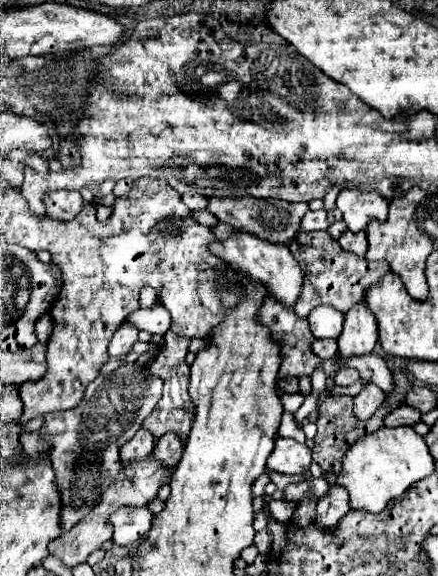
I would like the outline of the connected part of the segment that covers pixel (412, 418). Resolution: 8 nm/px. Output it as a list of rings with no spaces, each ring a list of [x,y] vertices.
[[[400,405],[398,409],[390,411],[386,417],[384,417],[384,427],[410,427],[414,425],[416,421],[420,421],[420,411],[408,407],[408,405]]]

